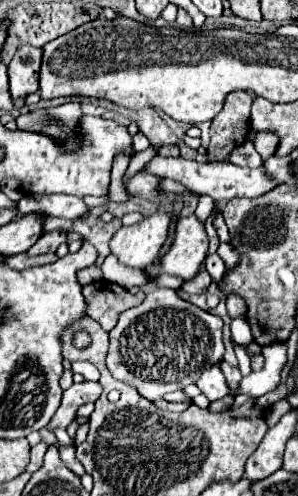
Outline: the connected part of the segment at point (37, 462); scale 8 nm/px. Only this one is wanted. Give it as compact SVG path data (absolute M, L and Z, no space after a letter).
M39 443L31 449L31 461L27 465L27 473L35 473L39 467L41 467L41 461L43 461L43 455L47 451L47 445L45 443Z

